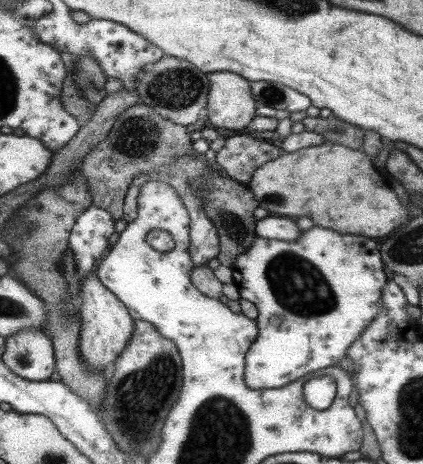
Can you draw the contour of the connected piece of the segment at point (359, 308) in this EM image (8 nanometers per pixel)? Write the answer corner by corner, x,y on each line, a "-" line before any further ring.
313,226
309,230
302,231
300,237
295,242
283,242
279,240
267,240
266,238
255,237
254,243
239,256
229,266
231,270
231,284
235,286
239,299
251,302
251,305
257,309
257,338
253,339
250,347
245,353
245,369
243,372
244,383
252,389
268,389
285,386
302,376
307,377
314,371
322,371
327,367
334,366
345,357
349,346
357,340
357,337
365,331
373,318
377,317
377,313
381,311
381,289
385,286
389,274
381,268
381,260
379,260
379,248
373,240
365,238
365,236
353,236
353,234
337,234
333,230
325,230
321,226

